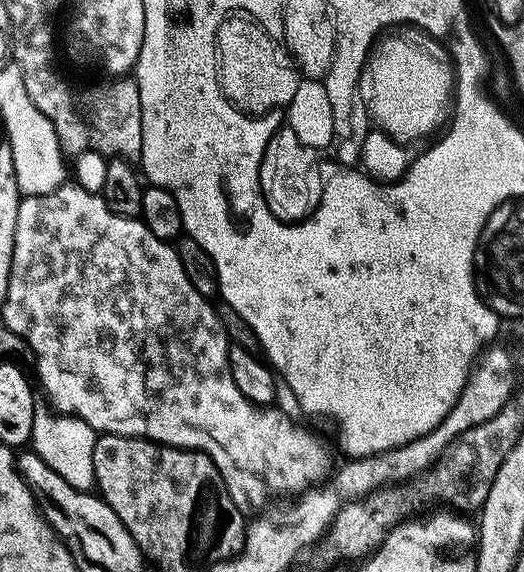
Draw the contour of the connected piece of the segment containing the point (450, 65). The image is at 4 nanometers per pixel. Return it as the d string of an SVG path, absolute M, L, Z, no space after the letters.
M386 20L386 24L378 24L374 32L359 39L356 44L356 62L350 65L350 81L354 83L354 100L346 100L346 132L340 134L340 151L338 160L346 164L346 172L362 172L362 180L370 184L370 188L399 188L405 180L410 180L410 172L416 170L419 162L424 162L425 156L430 156L434 148L442 145L442 140L450 137L450 132L456 131L458 125L458 104L460 103L460 74L458 72L458 56L450 52L450 44L442 40L426 28L426 24L418 24L418 20Z

